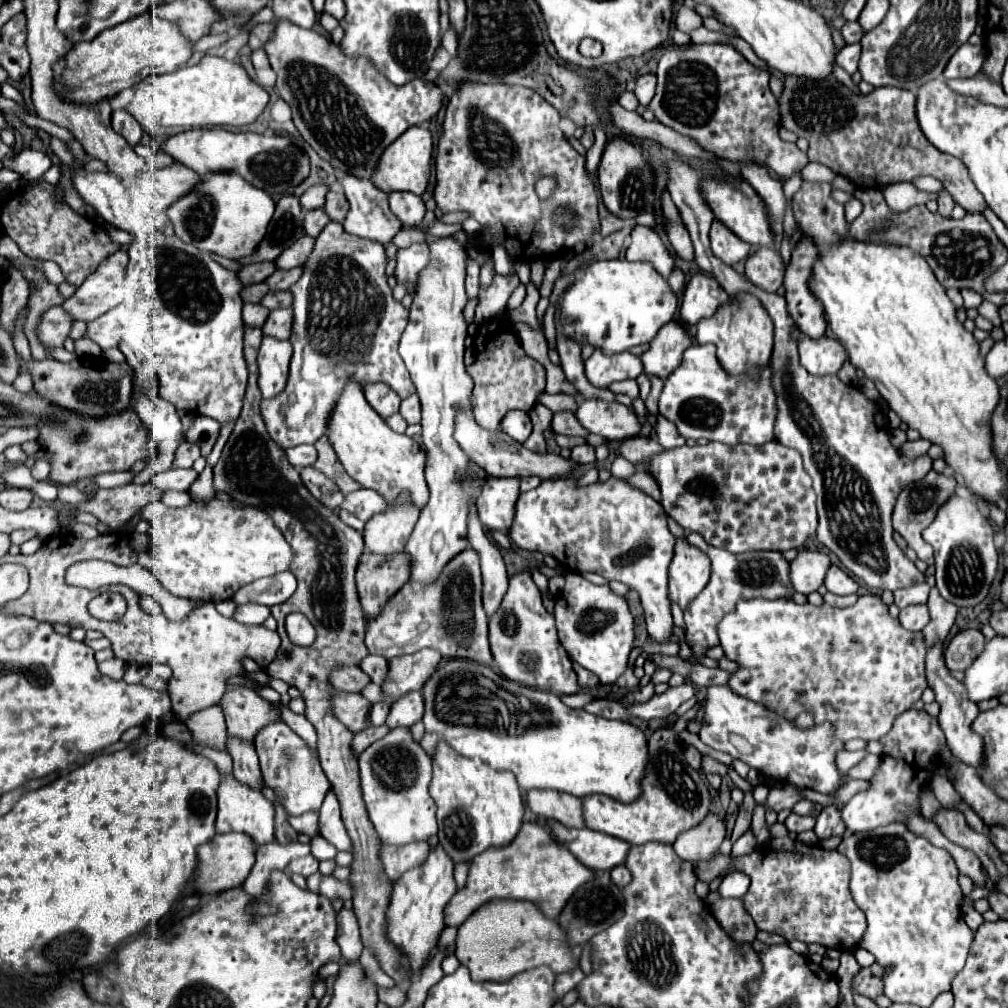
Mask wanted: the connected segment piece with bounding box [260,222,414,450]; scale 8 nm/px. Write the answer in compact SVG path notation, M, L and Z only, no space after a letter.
M330 222L318 234L314 252L304 264L302 278L290 288L294 294L294 328L290 336L294 354L290 360L288 384L278 396L262 400L260 406L266 428L280 448L286 450L300 444L314 444L320 436L324 436L328 432L330 412L334 410L334 404L348 382L356 382L362 388L370 382L384 382L400 398L414 394L414 384L398 354L398 340L408 324L408 310L392 296L392 290L386 282L386 264L388 258L382 244L350 236L338 222Z

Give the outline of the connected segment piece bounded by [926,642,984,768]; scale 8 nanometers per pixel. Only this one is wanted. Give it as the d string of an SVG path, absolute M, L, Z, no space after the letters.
M936 642L928 648L926 654L926 682L928 686L934 690L936 702L940 704L940 714L938 714L938 722L942 732L946 734L946 744L952 752L952 756L964 764L970 764L974 768L982 768L982 752L984 752L984 744L982 744L982 736L978 736L972 730L972 722L976 720L976 716L980 714L978 704L968 700L966 696L966 688L962 682L958 682L950 670L944 664L944 644Z

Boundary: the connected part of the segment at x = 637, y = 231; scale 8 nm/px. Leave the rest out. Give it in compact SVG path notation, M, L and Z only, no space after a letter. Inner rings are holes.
M634 226L632 228L632 244L626 250L626 260L648 260L654 268L668 278L674 268L674 258L666 244L660 240L658 232L648 226Z

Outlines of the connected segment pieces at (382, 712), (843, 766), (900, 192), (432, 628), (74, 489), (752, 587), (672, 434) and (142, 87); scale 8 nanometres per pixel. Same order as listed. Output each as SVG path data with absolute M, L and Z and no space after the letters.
M380 702L380 704L374 704L374 706L372 706L372 714L370 714L370 720L372 720L372 724L374 724L374 726L380 726L380 724L384 724L384 722L386 722L386 716L388 716L388 712L390 712L390 706L388 706L388 704L384 704L384 702Z
M840 750L838 754L836 754L836 766L838 766L838 770L840 772L848 772L852 766L856 766L862 758L866 756L866 752L864 750L860 750L860 752L848 752L848 750Z
M904 182L904 184L892 184L890 188L884 188L882 194L886 198L888 208L894 210L894 212L906 212L912 206L926 204L928 200L938 200L936 192L934 194L922 192L914 184L908 184L908 182Z
M466 548L460 552L442 572L442 576L430 584L404 584L384 606L378 618L366 622L366 646L370 654L378 654L386 660L392 660L396 656L414 654L422 648L434 648L442 656L448 658L466 658L474 660L486 666L492 666L492 652L488 646L488 618L482 608L482 576L480 576L480 560L478 554L472 548Z
M70 484L70 486L58 486L58 500L66 502L70 506L82 504L86 500L86 496L90 496L90 492L82 492L78 486Z
M690 532L688 542L698 546L702 552L708 554L712 560L712 576L706 588L690 602L690 608L684 612L686 620L686 642L692 650L692 656L686 660L694 660L694 664L700 664L708 648L714 648L720 644L718 640L718 622L722 616L734 612L734 602L738 600L750 600L750 598L792 598L794 588L790 588L790 572L788 572L788 560L780 552L742 552L732 554L728 550L714 548L702 540L700 534Z
M658 414L656 418L656 434L658 434L658 442L664 446L664 448L678 448L678 446L684 446L686 440L678 434L678 430L674 428L674 424L670 424L662 414Z
M204 56L190 68L144 78L136 86L132 106L156 120L160 126L208 128L252 124L268 102L270 94L262 86L258 86L238 62L228 62L218 56Z

